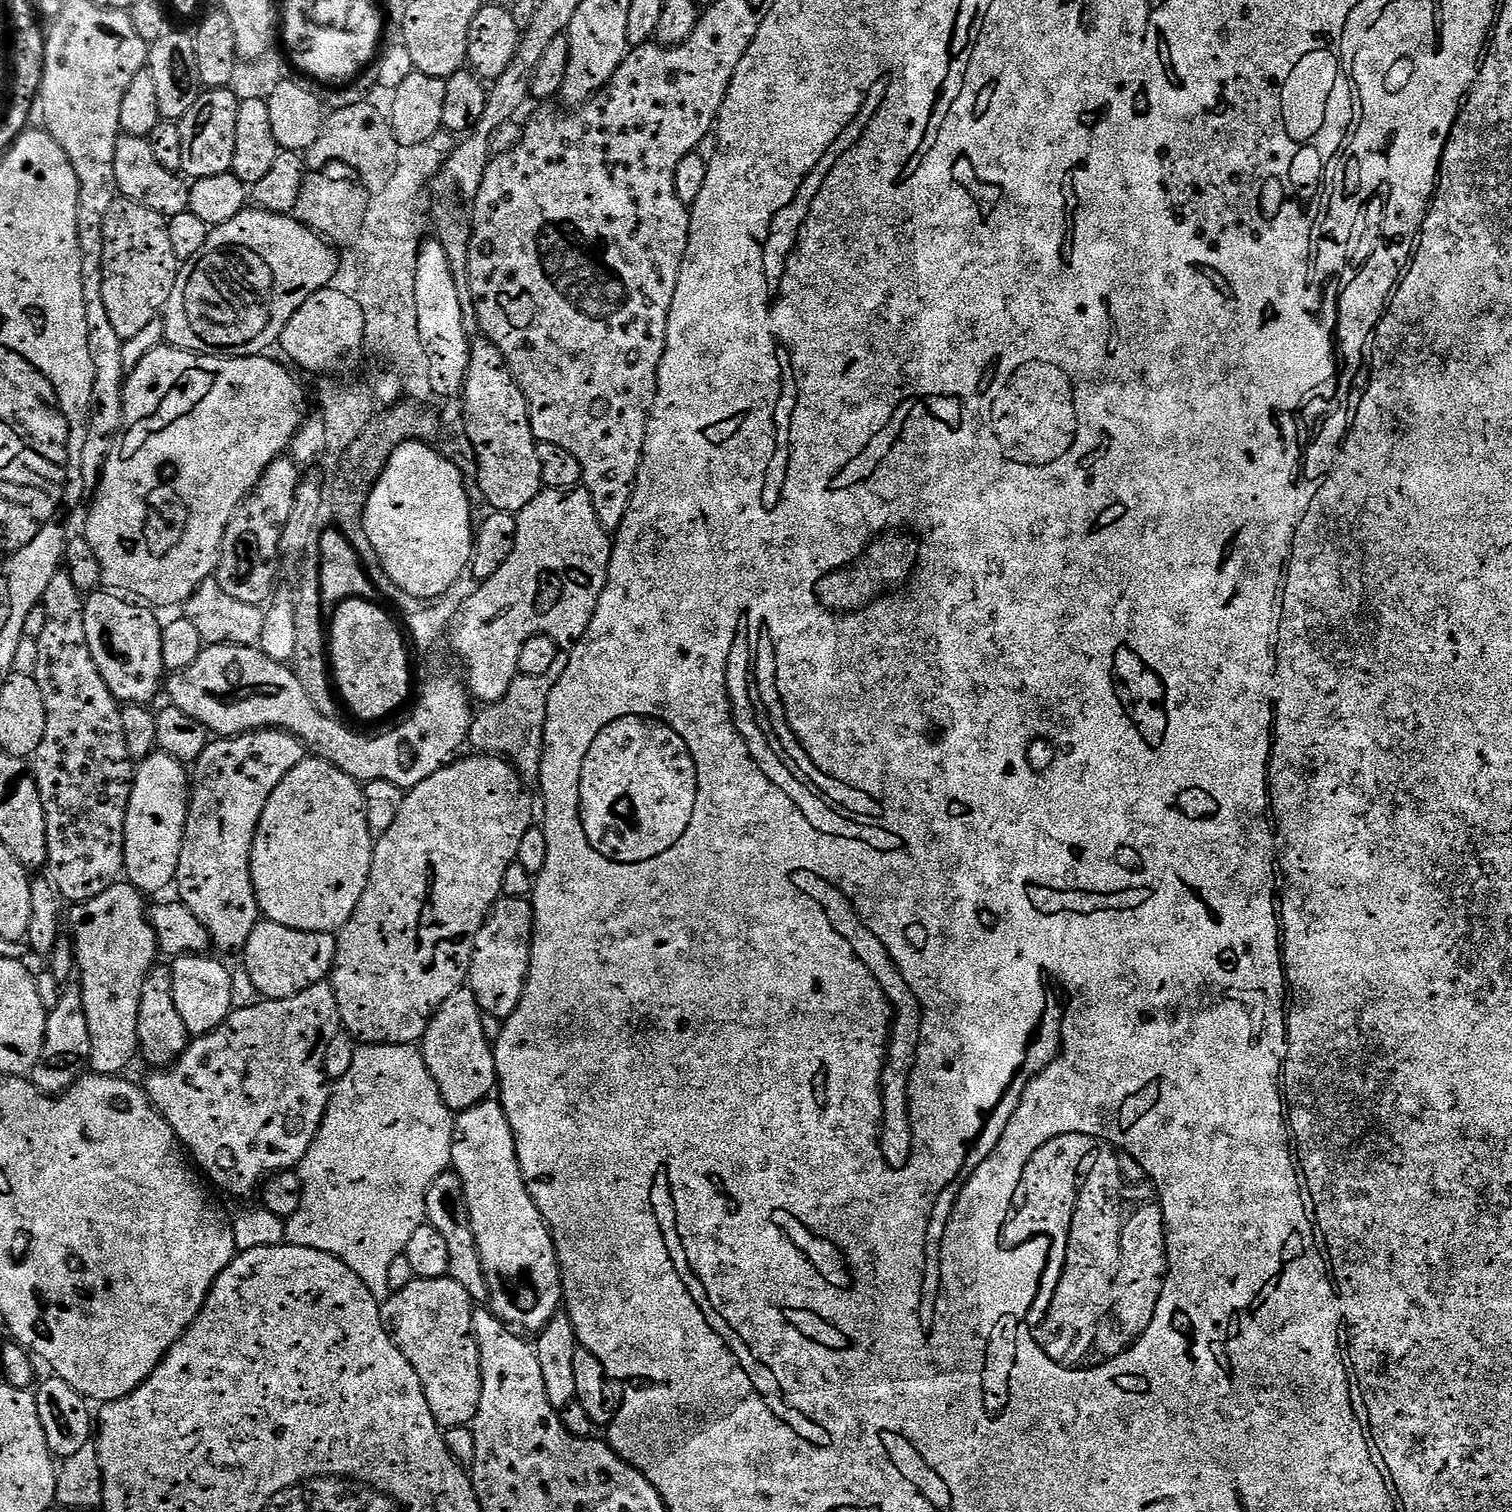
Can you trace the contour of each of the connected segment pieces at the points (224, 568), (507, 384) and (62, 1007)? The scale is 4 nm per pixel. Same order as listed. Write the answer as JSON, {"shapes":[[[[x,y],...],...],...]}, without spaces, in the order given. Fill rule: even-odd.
{"shapes":[[[[275,460],[230,518],[224,535],[224,547],[220,550],[220,566],[214,573],[229,600],[263,605],[277,587],[276,563],[282,560],[280,540],[296,501],[296,486],[300,481],[297,471],[295,460]]],[[[476,338],[471,341],[463,400],[463,435],[474,446],[480,489],[497,513],[519,514],[542,490],[542,470],[536,453],[538,441],[532,433],[524,391],[512,377],[506,358],[493,340]]],[[[78,984],[67,985],[60,993],[59,1003],[48,1013],[46,1038],[41,1063],[35,1065],[30,1079],[37,1089],[48,1095],[59,1095],[83,1075],[90,1054],[89,1023],[86,1022],[81,988]]]]}

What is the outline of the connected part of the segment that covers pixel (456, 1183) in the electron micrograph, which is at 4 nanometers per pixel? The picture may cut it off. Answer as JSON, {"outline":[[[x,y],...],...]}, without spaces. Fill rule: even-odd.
{"outline":[[[449,1170],[438,1178],[434,1178],[434,1182],[426,1194],[426,1214],[428,1215],[427,1223],[432,1224],[434,1230],[438,1230],[438,1234],[442,1234],[442,1239],[446,1241],[446,1247],[450,1253],[448,1275],[454,1282],[458,1282],[458,1286],[466,1289],[466,1294],[470,1294],[473,1302],[487,1301],[489,1299],[488,1283],[482,1270],[482,1262],[466,1206],[462,1178],[458,1178],[456,1172]]]}

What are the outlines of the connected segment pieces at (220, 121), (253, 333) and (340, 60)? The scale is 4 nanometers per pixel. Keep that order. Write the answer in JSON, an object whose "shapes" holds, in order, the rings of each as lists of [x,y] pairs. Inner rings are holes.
{"shapes":[[[[210,88],[201,91],[198,102],[186,110],[186,114],[178,121],[182,134],[182,166],[180,172],[192,180],[214,178],[214,174],[226,174],[232,171],[234,162],[234,130],[238,130],[238,106],[240,100],[227,88]]],[[[255,206],[245,207],[243,212],[230,218],[230,222],[215,225],[199,254],[183,261],[168,305],[162,313],[164,339],[173,348],[199,352],[201,356],[265,355],[271,344],[272,347],[279,345],[286,322],[294,318],[302,302],[337,279],[341,263],[341,253],[323,236],[298,223],[295,216],[266,212]]],[[[356,2],[354,20],[350,24],[350,32],[354,34],[304,30],[304,16],[300,16],[298,20],[290,20],[290,28],[282,28],[282,36],[290,36],[290,42],[282,44],[287,49],[286,56],[291,67],[297,73],[305,72],[316,80],[348,80],[351,76],[358,75],[368,63],[371,65],[377,59],[376,47],[379,46],[380,35],[384,32],[385,13],[381,11],[374,14],[374,10],[382,10],[382,2]]]]}

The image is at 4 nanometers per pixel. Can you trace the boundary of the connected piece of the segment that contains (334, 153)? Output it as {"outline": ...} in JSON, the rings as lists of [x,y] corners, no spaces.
{"outline":[[[348,104],[325,119],[318,142],[307,148],[303,158],[308,172],[317,172],[328,164],[345,164],[355,168],[369,193],[381,194],[394,178],[399,148],[400,144],[394,138],[392,125],[385,113],[383,116],[372,104]]]}

